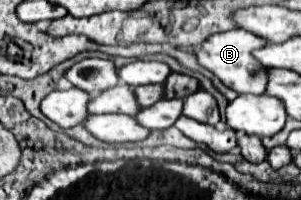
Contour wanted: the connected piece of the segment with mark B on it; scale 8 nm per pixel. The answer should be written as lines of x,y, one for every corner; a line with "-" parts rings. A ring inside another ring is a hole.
232,29
232,31
218,33
218,35
210,37
208,41
204,41
202,49
200,49
200,53
196,53
196,57
198,57
202,67
212,71
224,85
228,85
236,93
262,95
266,91
268,69
262,67
252,55
252,51
260,49
262,45
268,45
268,39
258,37
258,35
254,35
254,33
246,31
246,29
-
252,71
254,71
254,75
252,75

